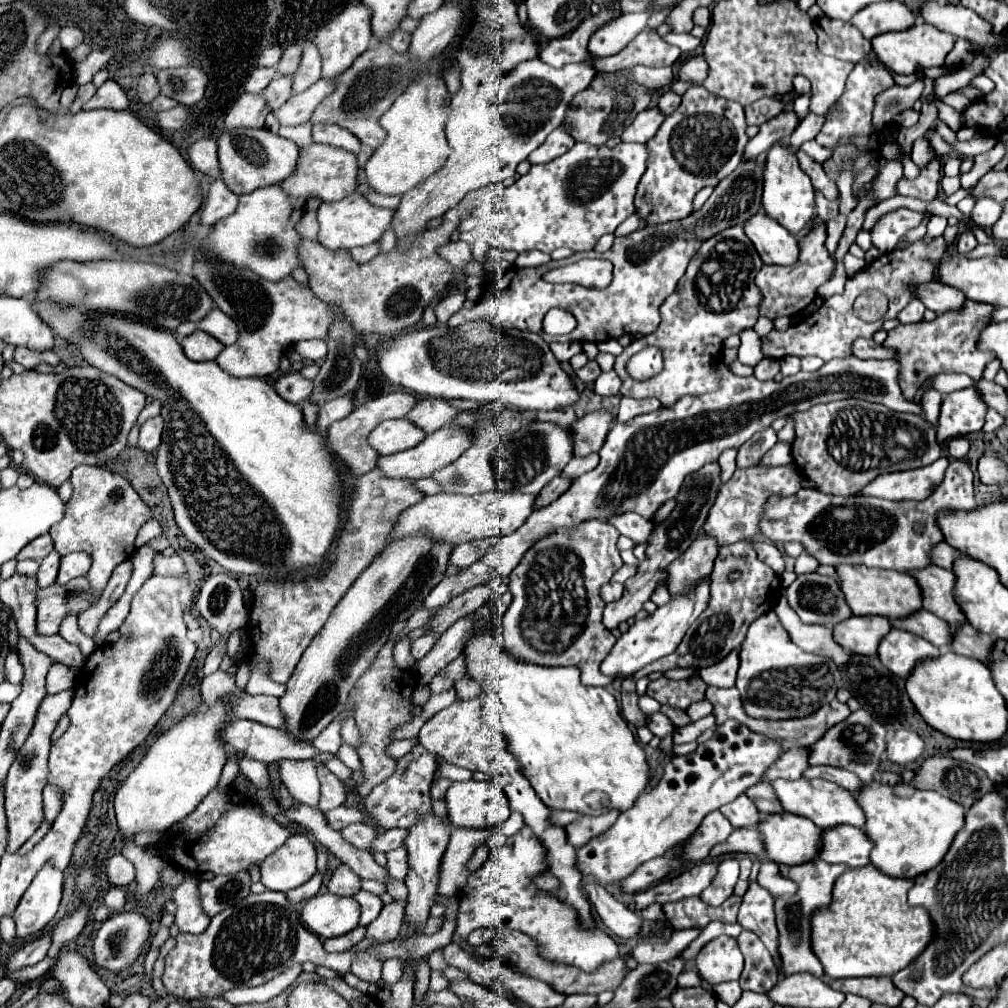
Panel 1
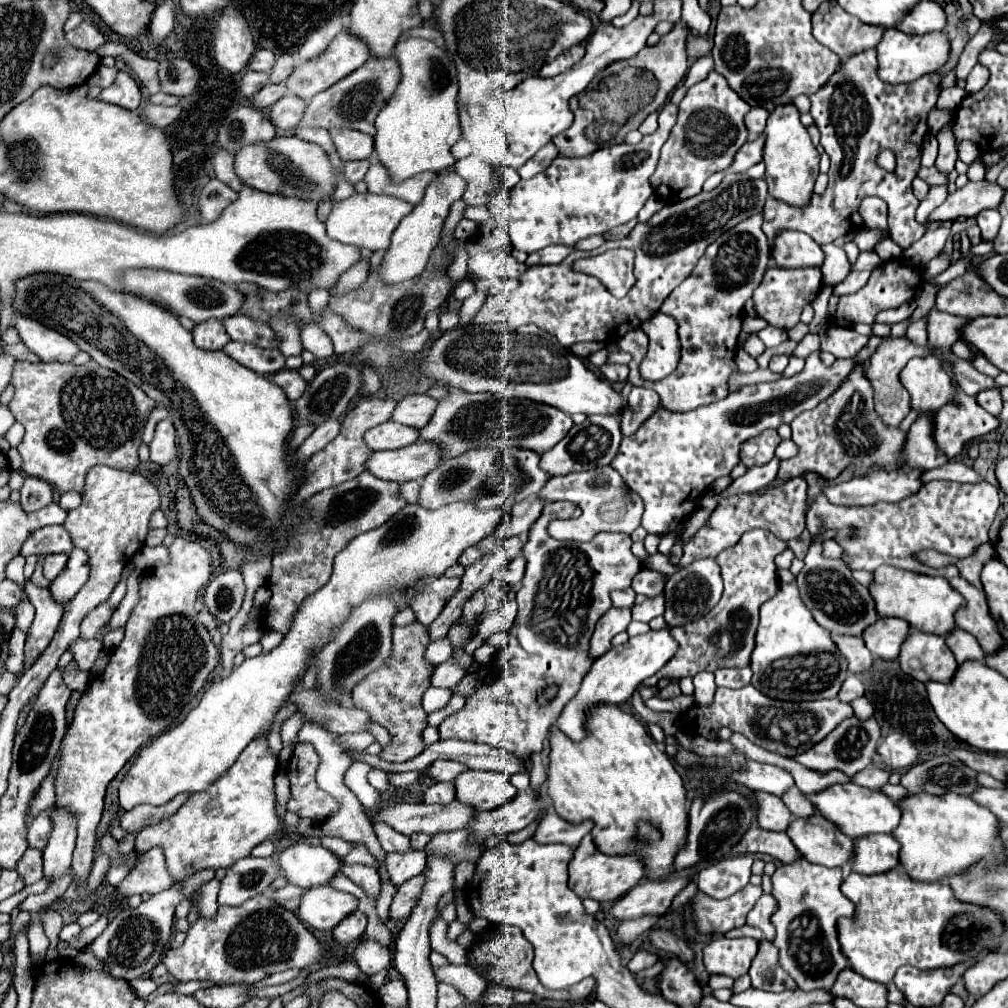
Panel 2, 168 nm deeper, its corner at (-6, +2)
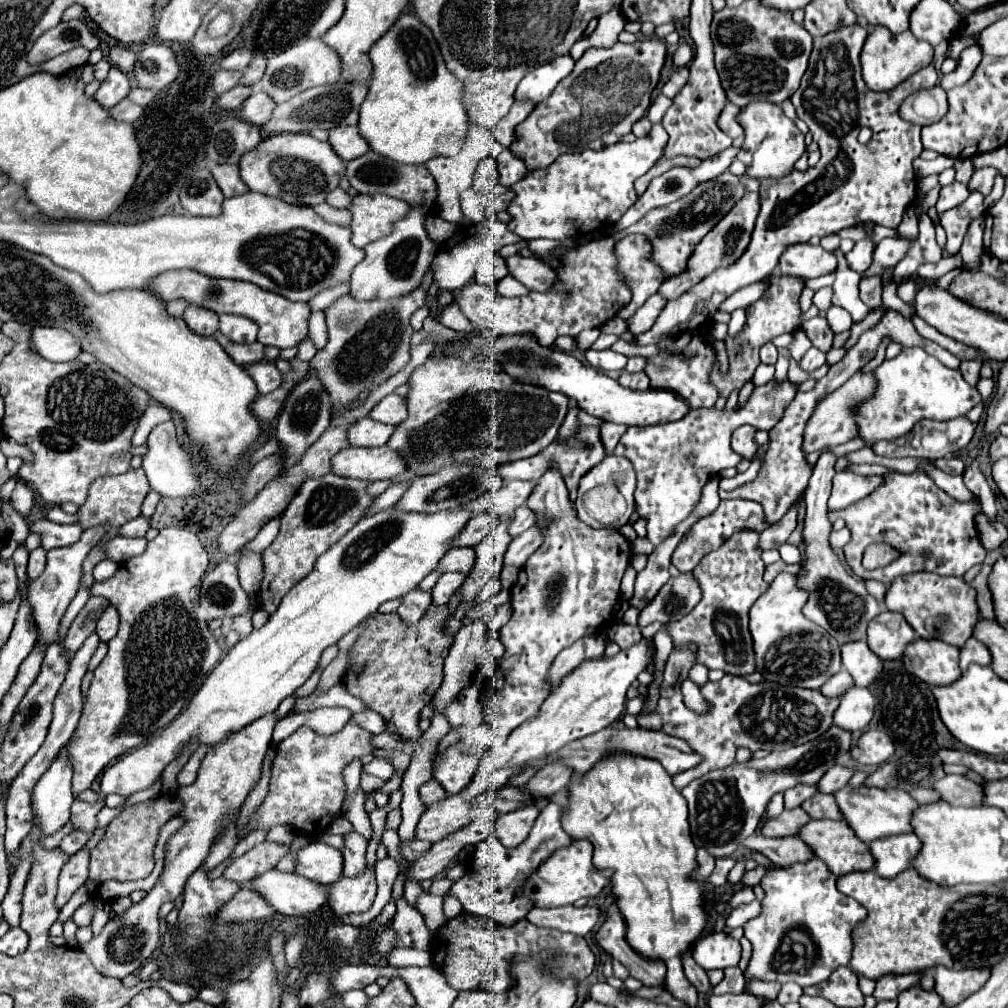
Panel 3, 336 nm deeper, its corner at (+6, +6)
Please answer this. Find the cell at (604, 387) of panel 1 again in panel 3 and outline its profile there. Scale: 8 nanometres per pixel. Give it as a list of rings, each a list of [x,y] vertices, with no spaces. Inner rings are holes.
[[[587,349],[585,351],[585,359],[591,367],[599,369],[599,371],[621,371],[627,365],[627,357],[621,353],[615,353],[611,349],[605,351],[595,351],[595,349]]]

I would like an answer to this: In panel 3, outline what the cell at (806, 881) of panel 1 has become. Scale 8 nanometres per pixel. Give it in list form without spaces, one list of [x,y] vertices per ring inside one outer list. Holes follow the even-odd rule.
[[[813,857],[805,863],[773,869],[761,879],[765,899],[759,917],[743,925],[745,937],[753,945],[745,979],[797,983],[801,987],[819,985],[831,971],[849,965],[853,951],[853,931],[867,919],[867,909],[835,887],[837,877],[829,867]]]

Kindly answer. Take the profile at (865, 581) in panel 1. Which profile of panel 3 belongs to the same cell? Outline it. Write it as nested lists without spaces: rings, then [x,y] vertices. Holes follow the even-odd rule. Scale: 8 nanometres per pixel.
[[[911,573],[893,581],[885,595],[885,607],[905,615],[907,623],[921,639],[939,639],[957,647],[973,635],[979,621],[979,607],[975,589],[961,577],[941,577],[933,573]]]

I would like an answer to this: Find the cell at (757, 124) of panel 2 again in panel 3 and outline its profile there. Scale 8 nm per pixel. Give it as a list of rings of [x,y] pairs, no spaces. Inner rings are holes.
[[[727,103],[719,115],[719,127],[723,133],[727,133],[731,139],[737,139],[743,135],[743,127],[737,123],[735,115],[739,113],[739,107],[735,107],[733,103]]]

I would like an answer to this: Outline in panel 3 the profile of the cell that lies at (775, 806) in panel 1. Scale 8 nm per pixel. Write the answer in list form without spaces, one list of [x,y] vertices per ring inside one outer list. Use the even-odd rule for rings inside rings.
[[[817,793],[811,799],[805,801],[803,809],[811,815],[811,819],[843,819],[843,813],[839,811],[839,805],[835,803],[833,793],[831,795],[823,795]]]

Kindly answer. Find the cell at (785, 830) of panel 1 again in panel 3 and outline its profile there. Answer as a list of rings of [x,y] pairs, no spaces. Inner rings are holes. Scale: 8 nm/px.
[[[823,819],[823,821],[811,821],[807,823],[799,837],[813,849],[813,853],[827,863],[827,867],[831,871],[835,871],[837,877],[853,873],[853,871],[871,871],[875,867],[875,859],[871,855],[871,849],[867,843],[863,843],[855,831],[851,831],[847,821],[831,821],[831,819]]]

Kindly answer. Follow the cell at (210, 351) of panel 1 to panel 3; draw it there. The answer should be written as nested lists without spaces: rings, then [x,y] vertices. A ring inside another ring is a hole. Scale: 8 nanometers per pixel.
[[[187,305],[183,319],[189,325],[189,329],[195,331],[197,335],[207,337],[207,335],[213,335],[219,329],[219,317],[215,315],[215,311],[207,311],[205,307]]]

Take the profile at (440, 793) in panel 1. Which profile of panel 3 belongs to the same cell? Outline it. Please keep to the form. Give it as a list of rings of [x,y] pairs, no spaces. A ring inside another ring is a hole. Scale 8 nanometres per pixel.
[[[435,779],[427,781],[425,785],[421,785],[419,795],[421,795],[421,801],[423,801],[425,805],[433,805],[433,803],[437,803],[437,801],[441,801],[441,799],[447,797],[447,793],[443,791],[443,787],[441,787]]]

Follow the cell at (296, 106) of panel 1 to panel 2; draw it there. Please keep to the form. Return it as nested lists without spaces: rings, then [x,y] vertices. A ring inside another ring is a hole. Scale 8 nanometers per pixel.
[[[287,95],[283,99],[279,99],[271,111],[269,111],[269,119],[273,121],[273,125],[277,125],[279,129],[293,129],[299,125],[301,117],[303,117],[303,111],[307,107],[309,101],[305,99],[299,99],[295,95]]]

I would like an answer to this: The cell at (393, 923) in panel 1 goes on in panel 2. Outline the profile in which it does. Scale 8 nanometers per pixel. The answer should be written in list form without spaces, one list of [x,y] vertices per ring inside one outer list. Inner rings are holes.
[[[417,875],[415,879],[405,881],[403,885],[399,885],[393,903],[389,907],[389,919],[393,921],[401,921],[405,917],[409,917],[411,909],[415,907],[419,895],[421,895],[421,887],[423,887],[423,875]]]

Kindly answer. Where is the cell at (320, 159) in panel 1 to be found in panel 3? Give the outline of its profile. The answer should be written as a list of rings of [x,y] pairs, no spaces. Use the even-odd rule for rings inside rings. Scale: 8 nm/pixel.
[[[335,189],[335,191],[329,193],[327,203],[333,205],[333,207],[339,207],[339,209],[349,209],[351,207],[351,197],[343,189]]]

